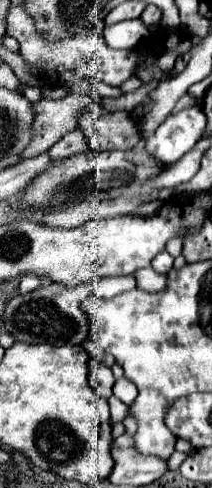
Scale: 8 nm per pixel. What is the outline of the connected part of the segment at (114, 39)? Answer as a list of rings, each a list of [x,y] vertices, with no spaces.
[[[129,19],[129,21],[115,23],[111,27],[105,27],[103,35],[105,35],[105,43],[111,47],[131,49],[131,47],[137,47],[141,41],[145,41],[149,37],[149,31],[141,19]]]

